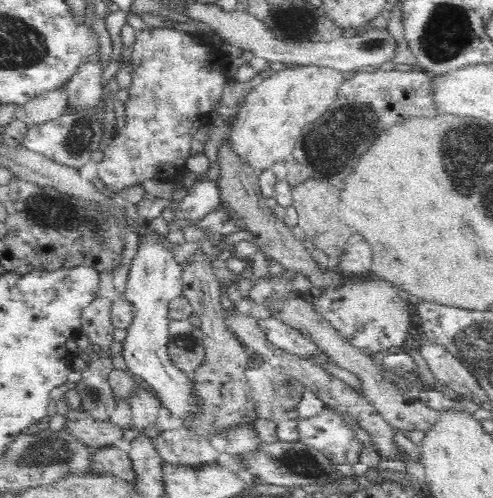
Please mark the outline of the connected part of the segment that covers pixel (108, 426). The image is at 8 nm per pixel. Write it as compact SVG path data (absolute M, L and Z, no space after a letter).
M81 409L71 410L65 419L63 430L93 449L112 446L117 440L123 438L123 430L114 426L109 420L94 420Z

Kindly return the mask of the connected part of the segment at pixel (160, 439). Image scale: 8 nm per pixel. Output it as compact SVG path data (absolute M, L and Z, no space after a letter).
M186 427L161 431L152 439L153 447L164 463L200 468L217 462L219 451L210 441Z

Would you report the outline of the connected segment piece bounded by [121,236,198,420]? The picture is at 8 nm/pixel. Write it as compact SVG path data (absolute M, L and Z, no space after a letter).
M147 237L146 240L140 240L138 252L131 264L126 290L124 290L124 298L128 300L134 307L134 320L127 329L125 339L123 340L123 353L121 354L125 360L126 368L130 372L140 376L146 381L150 387L156 392L161 406L168 408L172 417L185 419L195 410L194 393L192 393L191 377L184 374L179 368L176 368L170 360L168 343L169 343L169 325L171 324L170 304L177 299L183 292L183 270L174 260L171 250L166 249L162 241L158 237Z

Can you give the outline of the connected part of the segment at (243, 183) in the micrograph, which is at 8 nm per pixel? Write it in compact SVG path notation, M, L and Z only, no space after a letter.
M236 116L230 117L228 123L228 132L226 132L226 140L220 144L217 152L218 176L217 187L222 202L237 212L242 219L244 228L254 234L253 242L256 247L265 254L266 258L272 257L275 261L282 264L284 269L294 273L302 273L308 277L314 285L315 291L332 289L338 285L344 285L348 280L347 276L338 274L335 270L320 270L316 261L311 259L302 241L298 241L294 237L290 228L285 228L280 222L275 211L266 204L267 199L262 196L259 176L261 171L256 169L246 157L242 157L232 145L230 141L230 132L236 124Z

